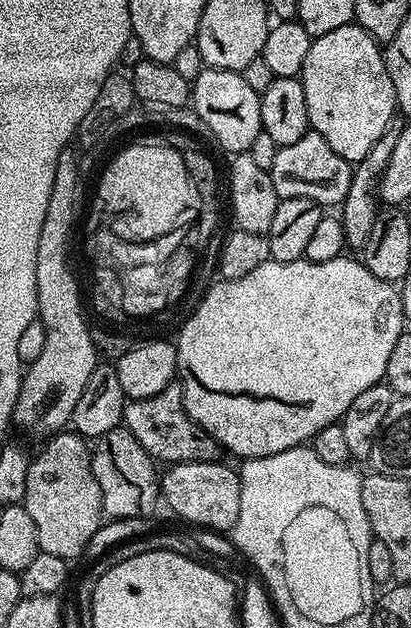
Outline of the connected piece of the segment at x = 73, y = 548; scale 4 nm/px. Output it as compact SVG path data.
M59 431L31 460L28 471L25 506L32 523L36 523L36 539L41 552L60 555L73 562L86 549L104 522L100 483L92 471L91 446L87 438L73 431Z

